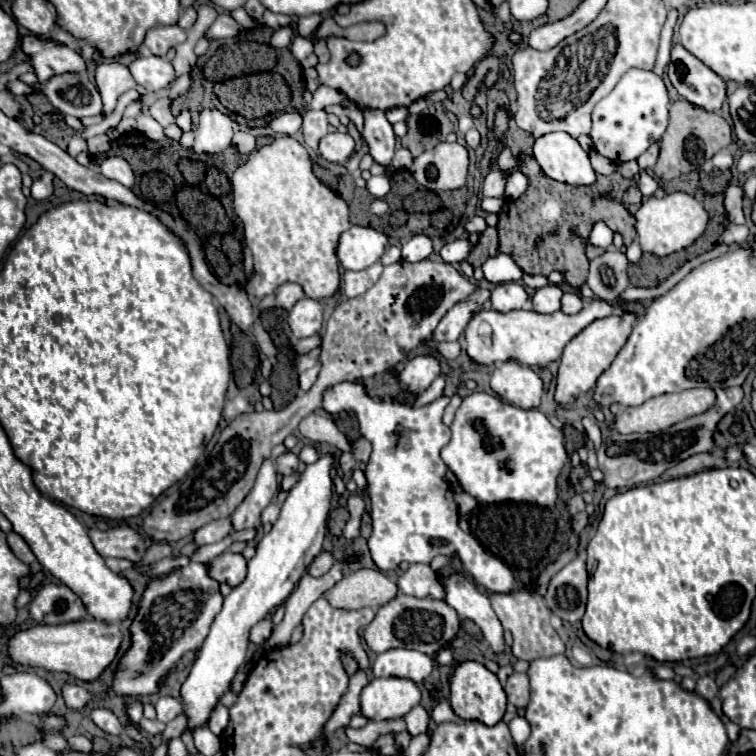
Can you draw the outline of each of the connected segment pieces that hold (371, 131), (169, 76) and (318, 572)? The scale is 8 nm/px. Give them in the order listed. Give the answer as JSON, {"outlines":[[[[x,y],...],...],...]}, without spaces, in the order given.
{"outlines":[[[[364,111],[364,139],[370,147],[370,155],[374,163],[382,165],[388,175],[394,173],[392,157],[394,157],[394,143],[396,135],[392,125],[388,123],[384,111]]],[[[156,55],[136,57],[130,63],[130,73],[136,79],[136,83],[148,91],[164,89],[170,81],[174,81],[172,63],[166,61],[164,57],[156,57]]],[[[322,551],[322,553],[314,559],[314,563],[308,567],[308,573],[310,573],[312,577],[322,577],[324,573],[330,571],[332,565],[334,565],[334,555],[328,553],[328,551]]]]}

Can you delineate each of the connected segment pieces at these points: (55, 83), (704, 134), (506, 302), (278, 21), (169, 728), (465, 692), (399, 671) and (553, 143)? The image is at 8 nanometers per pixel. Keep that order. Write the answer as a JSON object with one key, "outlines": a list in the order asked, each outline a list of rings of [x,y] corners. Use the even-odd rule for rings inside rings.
{"outlines":[[[[58,75],[44,85],[42,93],[60,113],[66,115],[82,119],[102,113],[100,93],[88,75]]],[[[684,99],[676,101],[670,107],[670,125],[668,125],[668,129],[660,141],[660,157],[658,157],[658,163],[654,167],[654,175],[660,181],[672,181],[684,173],[698,171],[698,169],[702,169],[706,159],[712,159],[720,149],[728,147],[730,143],[732,143],[732,127],[722,119],[720,113],[710,113],[710,111],[700,109],[700,107],[692,107],[692,103],[688,103]]],[[[514,281],[502,283],[492,289],[490,303],[492,303],[492,309],[498,313],[524,309],[524,307],[528,307],[528,293],[524,291],[524,287],[520,283],[514,283]]],[[[266,11],[264,17],[260,19],[262,25],[270,27],[270,29],[280,29],[284,25],[290,25],[290,17],[288,15],[280,15],[280,13],[272,13],[272,11]]],[[[180,713],[176,719],[172,719],[168,725],[166,725],[166,729],[164,729],[164,739],[166,741],[170,741],[170,739],[174,739],[174,737],[178,737],[182,731],[184,731],[184,727],[188,725],[188,717],[186,717],[186,713]]],[[[466,661],[454,671],[450,685],[450,705],[460,719],[480,721],[484,725],[496,725],[506,709],[506,693],[494,673],[490,673],[482,663]]],[[[388,649],[372,665],[376,677],[406,677],[420,683],[432,673],[434,659],[414,649]]],[[[556,131],[536,139],[534,159],[554,181],[576,187],[592,185],[596,181],[596,173],[590,165],[588,153],[568,133]]]]}

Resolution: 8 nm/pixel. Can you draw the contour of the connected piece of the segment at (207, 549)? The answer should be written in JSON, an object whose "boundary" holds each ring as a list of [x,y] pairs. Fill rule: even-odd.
{"boundary":[[[234,535],[228,537],[228,539],[224,539],[224,541],[220,541],[220,543],[214,543],[214,545],[202,545],[202,547],[192,555],[192,561],[204,563],[204,561],[208,561],[208,559],[212,559],[212,557],[224,553],[232,543],[234,543]]]}

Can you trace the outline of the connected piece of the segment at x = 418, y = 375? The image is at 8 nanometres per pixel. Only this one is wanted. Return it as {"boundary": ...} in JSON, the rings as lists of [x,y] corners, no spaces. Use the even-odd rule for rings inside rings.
{"boundary":[[[426,353],[412,357],[400,371],[400,381],[408,385],[412,393],[422,393],[440,375],[440,361]]]}

